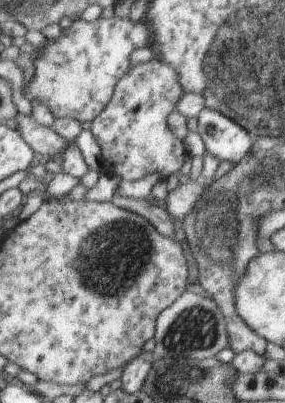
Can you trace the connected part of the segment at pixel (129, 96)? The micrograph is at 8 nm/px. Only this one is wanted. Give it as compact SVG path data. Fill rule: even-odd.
M159 58L132 67L128 74L118 82L113 100L110 100L104 112L91 124L91 132L101 149L103 169L126 181L143 180L152 173L160 174L164 181L172 174L179 176L178 172L182 167L184 168L184 162L189 153L185 142L177 138L170 128L169 119L172 112L177 112L178 104L185 94L176 68L170 64L164 64Z

